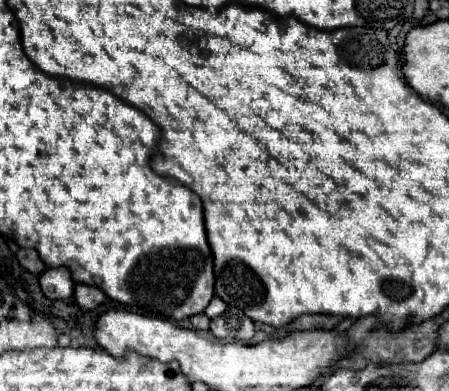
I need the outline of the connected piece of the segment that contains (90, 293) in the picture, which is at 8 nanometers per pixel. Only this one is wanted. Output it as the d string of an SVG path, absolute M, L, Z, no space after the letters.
M76 284L74 288L74 300L78 302L78 306L82 310L94 310L104 302L106 294L100 288L94 286L84 286L84 284Z

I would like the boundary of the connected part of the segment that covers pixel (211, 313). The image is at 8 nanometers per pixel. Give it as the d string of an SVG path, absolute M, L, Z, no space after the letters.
M214 296L214 298L212 298L212 302L208 304L208 308L204 310L204 314L206 314L208 318L216 318L216 316L224 314L224 310L226 310L226 304L224 304L218 296Z

